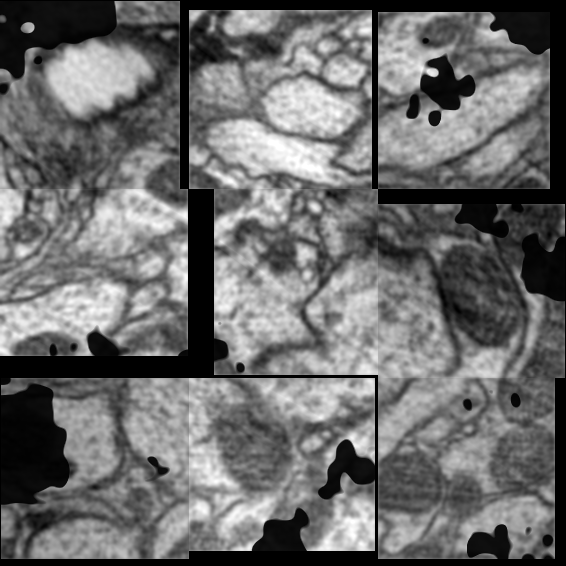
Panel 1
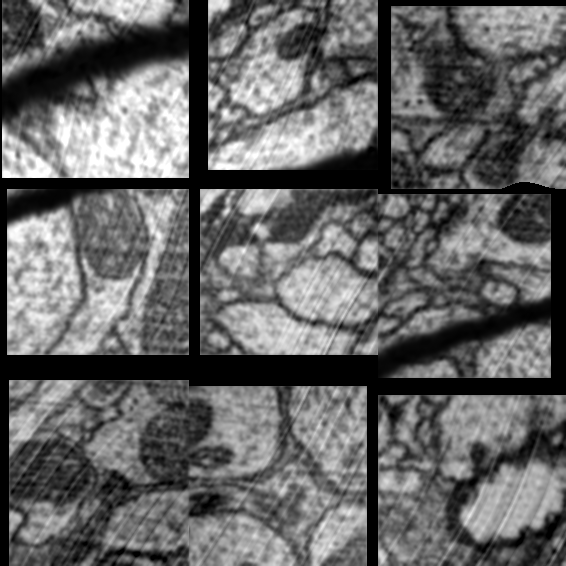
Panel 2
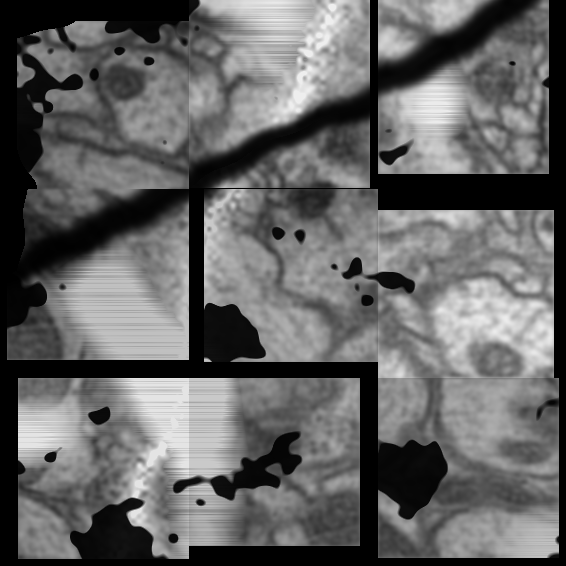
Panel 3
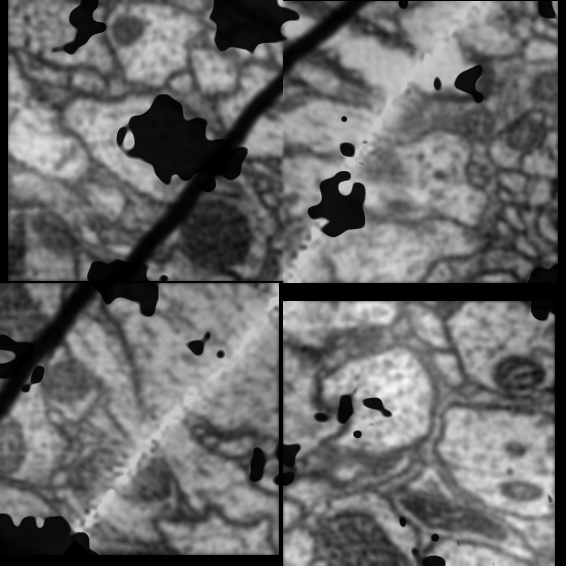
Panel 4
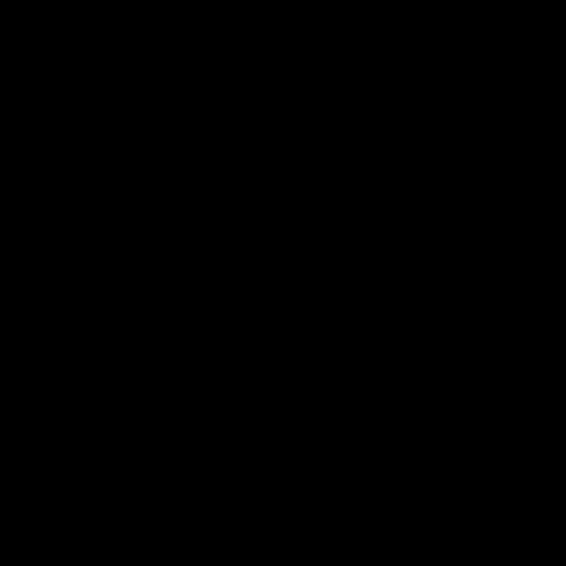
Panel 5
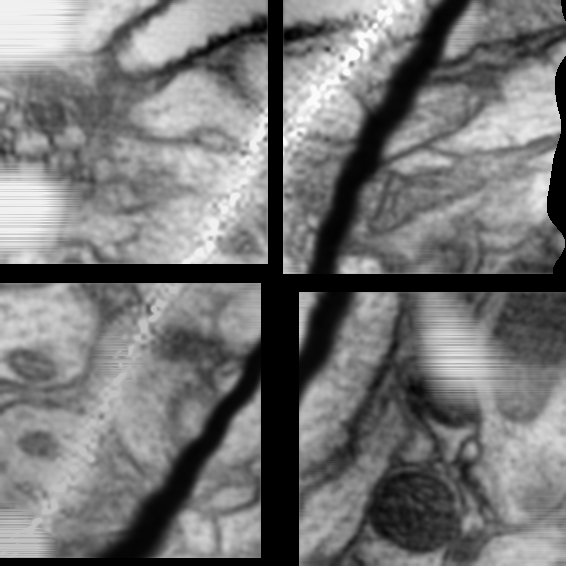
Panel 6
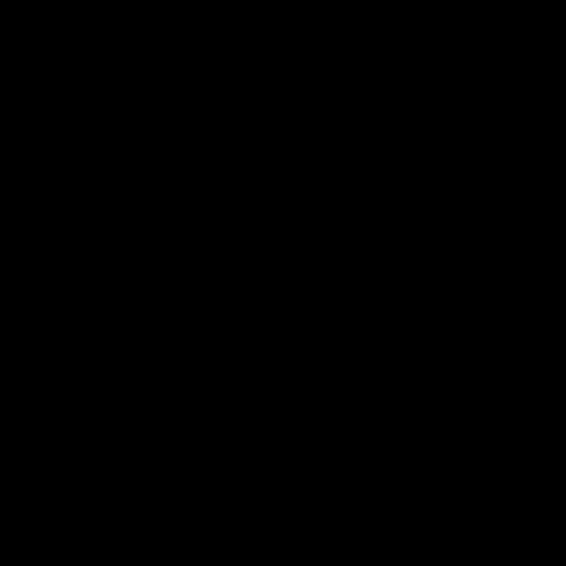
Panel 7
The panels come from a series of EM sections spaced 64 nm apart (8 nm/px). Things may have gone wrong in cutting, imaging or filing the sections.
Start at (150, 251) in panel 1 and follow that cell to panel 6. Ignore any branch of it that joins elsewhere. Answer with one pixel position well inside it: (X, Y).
(118, 294)

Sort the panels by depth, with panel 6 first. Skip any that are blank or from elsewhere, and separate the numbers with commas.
6, 4, 3, 2, 1

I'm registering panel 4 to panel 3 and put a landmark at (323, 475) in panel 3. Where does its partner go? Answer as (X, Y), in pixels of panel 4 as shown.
(334, 496)

